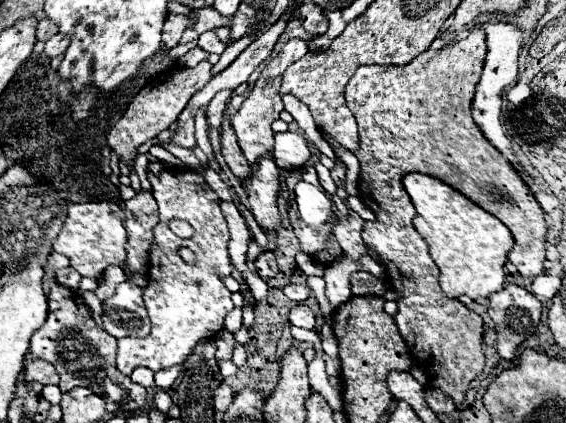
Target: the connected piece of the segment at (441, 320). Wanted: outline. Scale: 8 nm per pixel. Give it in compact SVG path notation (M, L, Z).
M473 28L469 30L467 38L455 42L451 48L441 50L429 48L407 66L397 68L359 66L355 76L349 80L345 88L347 106L359 124L359 148L353 152L361 164L357 182L359 198L377 216L375 222L363 224L361 238L381 256L387 274L387 284L401 294L401 300L397 300L399 312L395 316L395 322L413 356L413 362L427 374L429 384L437 386L441 392L451 396L455 404L463 402L471 380L475 380L485 368L485 356L481 348L483 320L479 314L463 306L459 300L447 298L439 288L439 268L429 256L427 242L419 236L419 232L413 228L411 222L416 210L403 186L403 176L407 172L425 172L447 182L449 186L465 194L469 200L485 208L489 214L497 216L511 230L515 244L509 250L509 262L519 270L521 276L533 278L545 270L543 268L545 236L547 236L547 226L543 218L545 214L539 208L539 202L535 200L531 190L525 186L525 182L489 144L489 140L481 134L481 130L475 126L471 118L471 100L483 70L485 54L487 54L485 32L483 28Z

